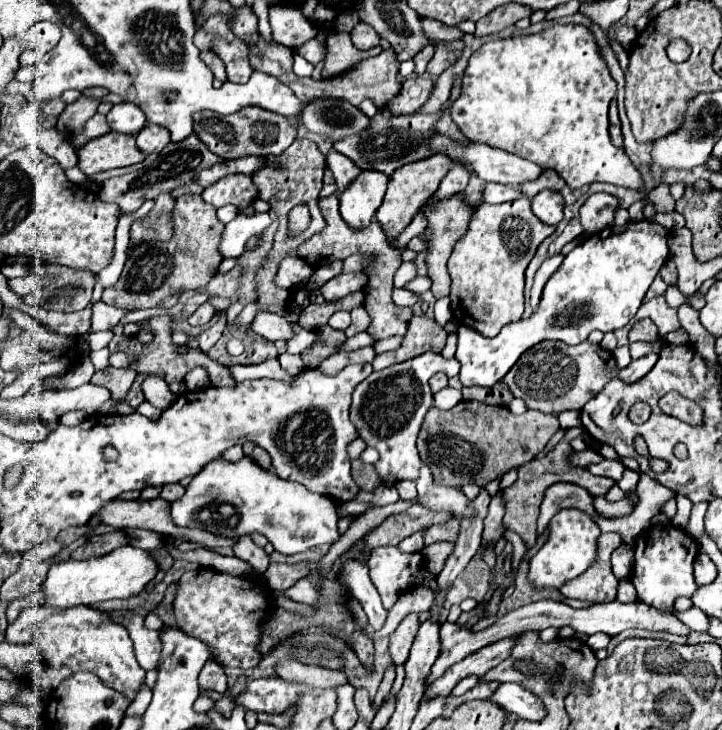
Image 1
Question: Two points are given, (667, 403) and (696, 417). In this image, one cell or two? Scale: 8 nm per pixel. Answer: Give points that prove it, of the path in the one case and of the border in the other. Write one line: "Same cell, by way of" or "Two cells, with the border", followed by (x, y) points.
Same cell, by way of (688, 403)

